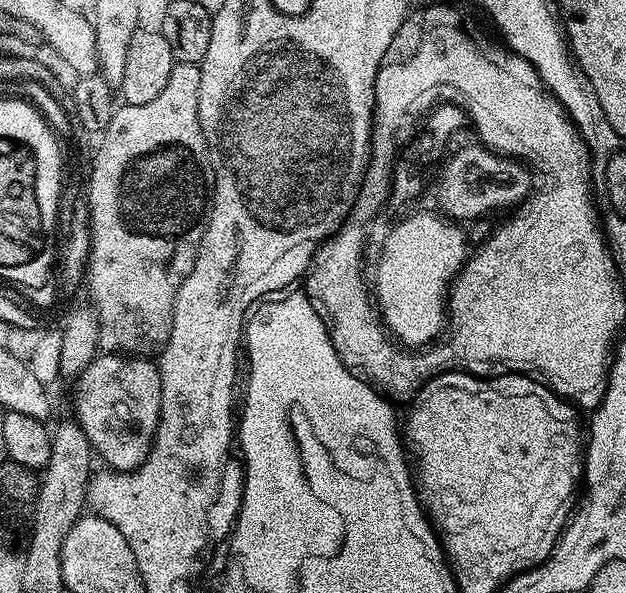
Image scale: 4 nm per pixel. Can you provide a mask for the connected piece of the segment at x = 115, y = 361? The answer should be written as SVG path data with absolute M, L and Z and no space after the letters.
M100 354L75 377L76 389L72 392L72 404L76 407L75 423L86 434L93 453L105 460L109 469L117 472L135 472L148 456L156 428L160 425L162 382L159 367L151 359L124 354Z

